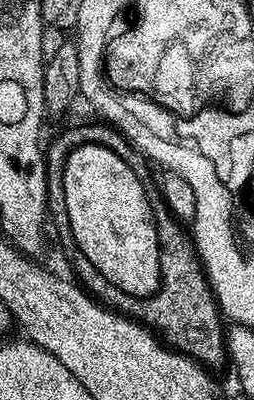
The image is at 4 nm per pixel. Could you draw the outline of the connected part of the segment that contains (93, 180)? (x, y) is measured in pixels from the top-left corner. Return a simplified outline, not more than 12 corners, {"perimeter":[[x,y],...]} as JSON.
{"perimeter":[[103,144],[68,154],[78,248],[129,296],[160,286],[146,185]]}

